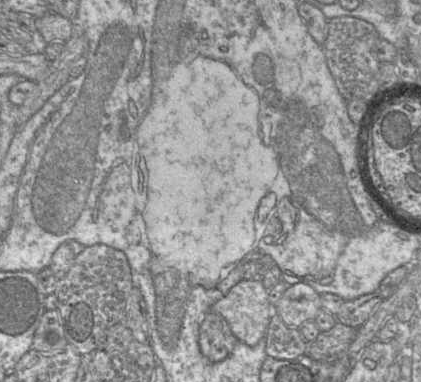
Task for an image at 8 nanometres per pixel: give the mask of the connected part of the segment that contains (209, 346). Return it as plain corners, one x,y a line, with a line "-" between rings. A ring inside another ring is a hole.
214,312
206,314
199,328
198,344
204,357
213,363
226,359
233,351
238,339
227,321

